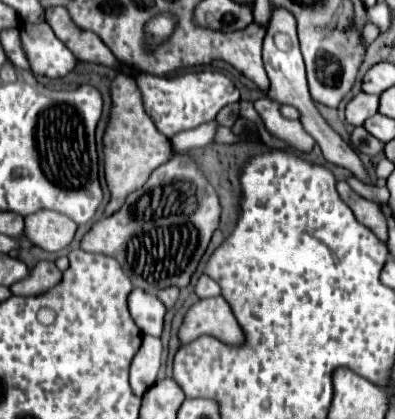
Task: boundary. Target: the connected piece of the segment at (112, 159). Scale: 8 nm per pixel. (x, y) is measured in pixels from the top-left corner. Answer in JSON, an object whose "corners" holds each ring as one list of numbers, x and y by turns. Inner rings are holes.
{"corners":[[117,74,117,78,111,84,111,96,113,96,113,110,111,110,111,120,103,138,103,150,105,150,105,180,111,190,111,200,105,208,105,214,113,214,125,198,135,192,139,186,143,186,149,178,149,174,165,164,171,156,171,144,169,140,157,132,155,124,143,110,143,100,141,100,141,90,137,82,127,76,127,74]]}

